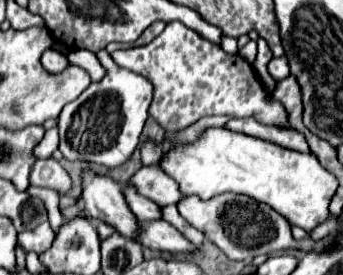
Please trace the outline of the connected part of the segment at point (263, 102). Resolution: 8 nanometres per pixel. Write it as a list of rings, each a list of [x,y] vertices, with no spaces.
[[[169,22],[147,46],[117,50],[115,62],[153,82],[155,94],[149,116],[153,116],[165,132],[185,130],[199,118],[213,114],[229,114],[233,118],[255,116],[263,124],[287,124],[285,108],[275,100],[267,100],[267,94],[247,60],[239,54],[225,54],[219,44],[201,38],[181,22]]]

